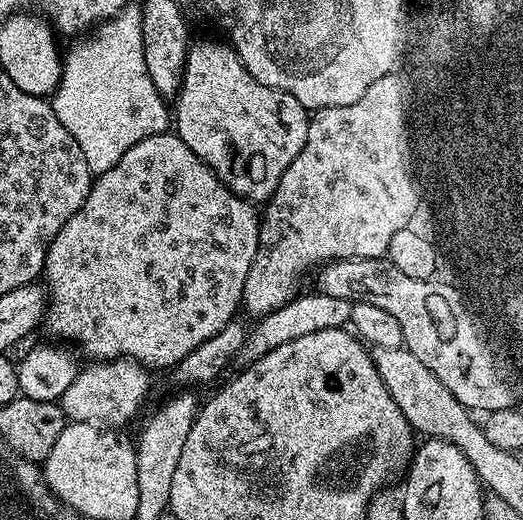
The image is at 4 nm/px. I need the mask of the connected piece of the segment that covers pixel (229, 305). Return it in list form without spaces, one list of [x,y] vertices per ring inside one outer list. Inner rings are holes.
[[[162,133],[139,141],[123,155],[117,166],[106,171],[104,175],[96,176],[81,210],[62,225],[61,232],[53,238],[53,244],[49,246],[49,252],[45,255],[43,280],[46,283],[44,286],[51,292],[50,311],[47,315],[50,333],[62,335],[65,339],[74,339],[81,346],[82,353],[90,355],[89,359],[93,361],[108,361],[126,356],[137,360],[146,369],[172,369],[187,357],[187,353],[203,345],[203,341],[215,337],[228,323],[234,322],[236,315],[233,314],[237,307],[239,311],[242,306],[241,294],[247,281],[247,273],[255,261],[261,236],[259,211],[253,207],[256,206],[250,200],[241,198],[230,187],[223,185],[219,176],[177,134]]]

